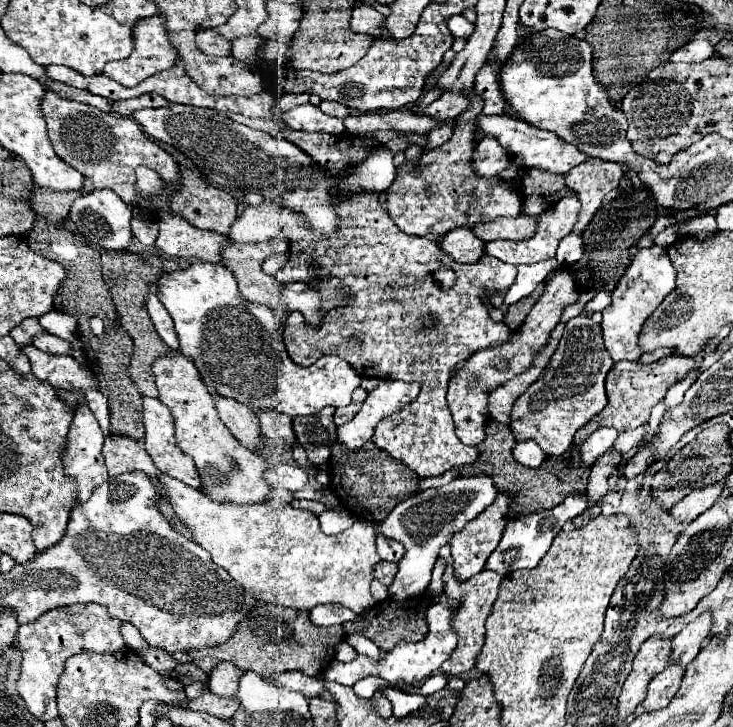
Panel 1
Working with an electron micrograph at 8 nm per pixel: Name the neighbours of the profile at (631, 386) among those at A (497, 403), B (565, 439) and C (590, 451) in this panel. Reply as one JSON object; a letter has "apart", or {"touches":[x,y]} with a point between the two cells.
{"A":"apart","B":{"touches":[605,393]},"C":{"touches":[610,427]}}

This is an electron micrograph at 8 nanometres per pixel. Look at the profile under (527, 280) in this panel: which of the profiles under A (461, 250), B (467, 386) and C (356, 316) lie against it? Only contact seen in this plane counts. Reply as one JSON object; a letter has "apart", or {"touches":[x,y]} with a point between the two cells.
{"A":"apart","B":{"touches":[550,272]},"C":{"touches":[513,281]}}

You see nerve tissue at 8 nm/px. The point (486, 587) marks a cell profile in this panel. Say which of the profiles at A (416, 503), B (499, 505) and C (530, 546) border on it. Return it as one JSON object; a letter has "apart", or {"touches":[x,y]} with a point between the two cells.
{"A":{"touches":[440,548]},"B":{"touches":[454,568]},"C":{"touches":[494,571]}}

